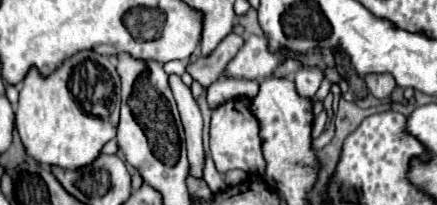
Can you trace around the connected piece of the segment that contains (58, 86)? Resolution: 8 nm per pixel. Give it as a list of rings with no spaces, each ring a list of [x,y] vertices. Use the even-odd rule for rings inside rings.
[[[80,51],[66,59],[52,75],[40,77],[30,69],[22,81],[16,109],[16,129],[26,155],[42,165],[82,169],[116,137],[120,115],[120,77],[110,61],[96,51]]]

